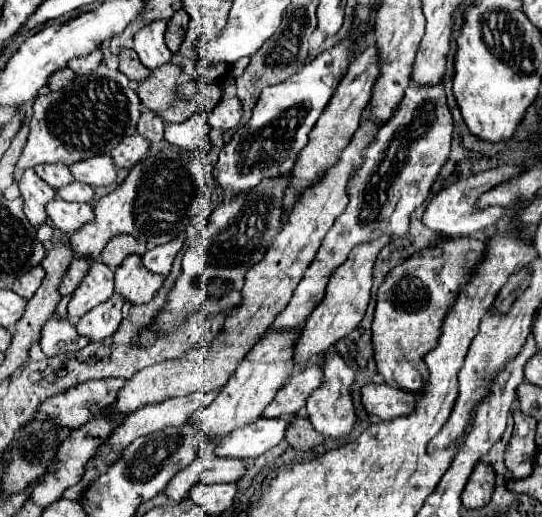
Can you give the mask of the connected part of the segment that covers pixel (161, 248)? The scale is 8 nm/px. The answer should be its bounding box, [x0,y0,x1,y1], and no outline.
[142,237,184,275]

